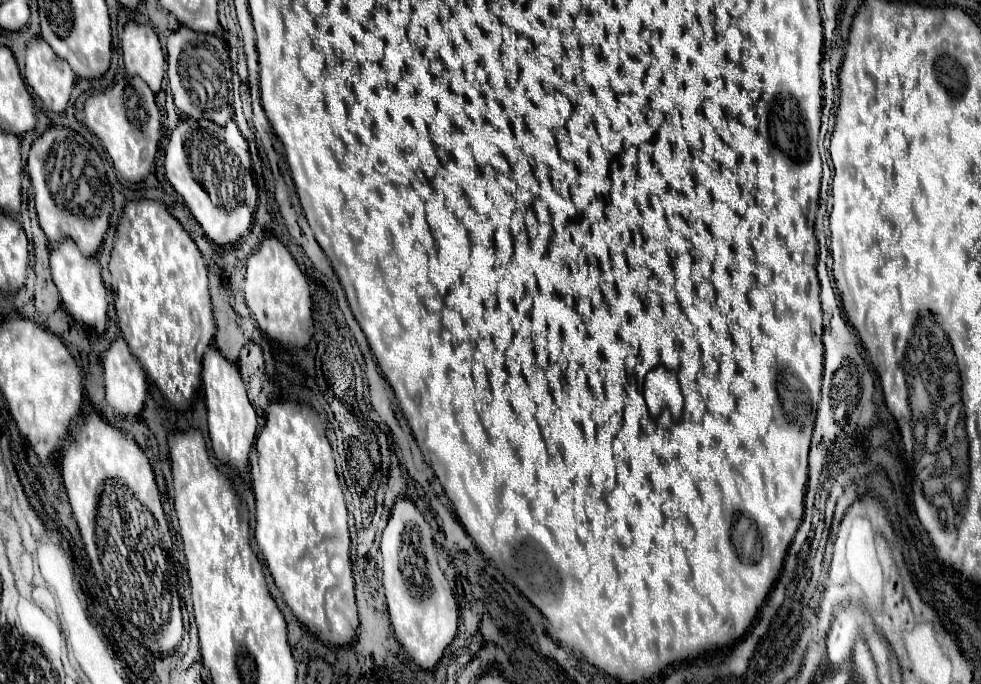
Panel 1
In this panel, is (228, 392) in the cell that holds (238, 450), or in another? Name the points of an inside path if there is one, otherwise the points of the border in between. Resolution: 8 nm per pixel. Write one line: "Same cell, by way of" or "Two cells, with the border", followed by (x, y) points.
Same cell, by way of (240, 427)

